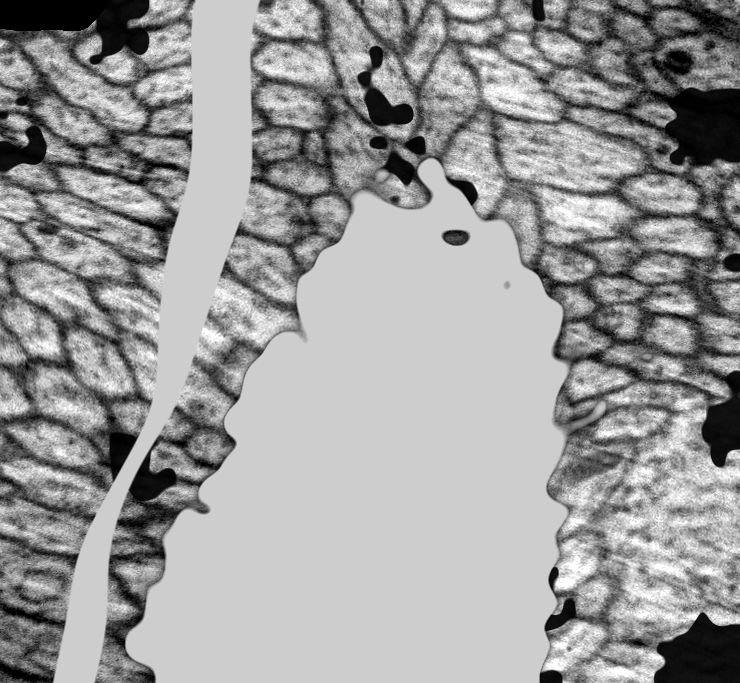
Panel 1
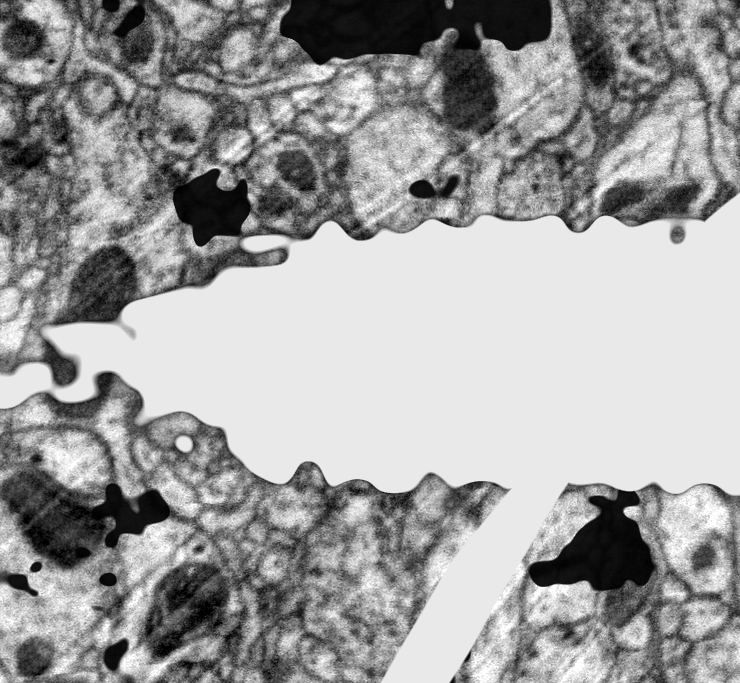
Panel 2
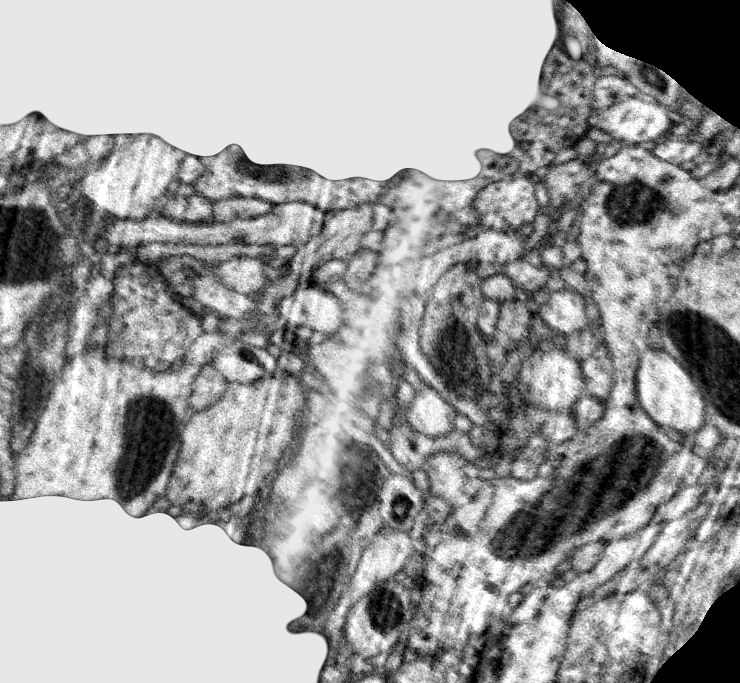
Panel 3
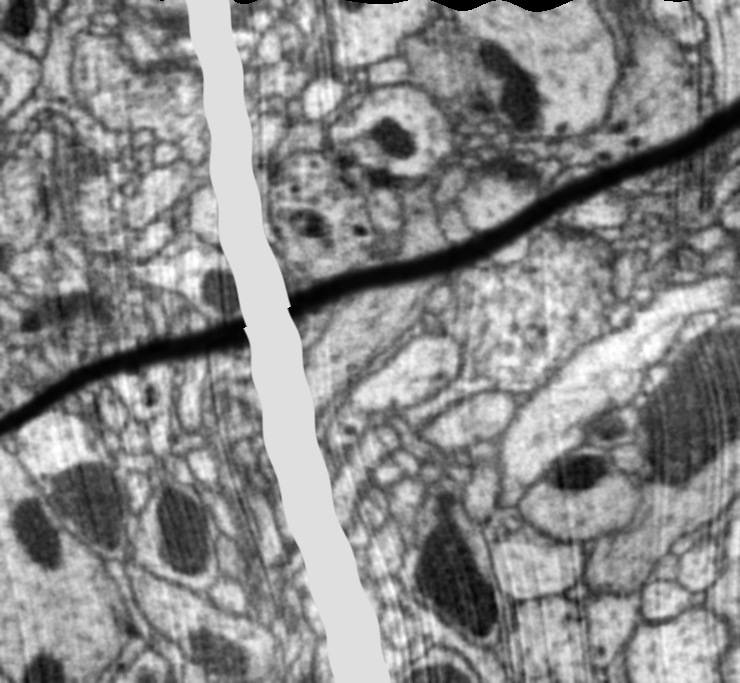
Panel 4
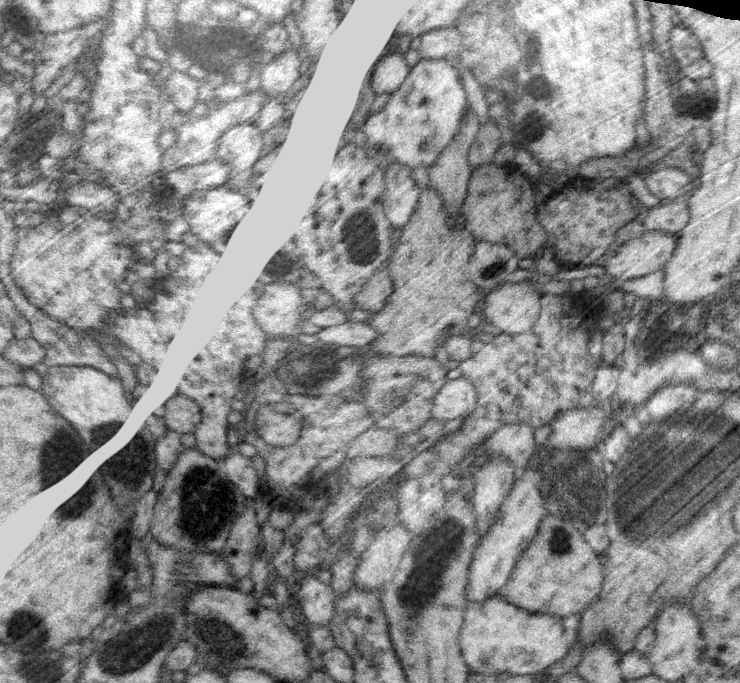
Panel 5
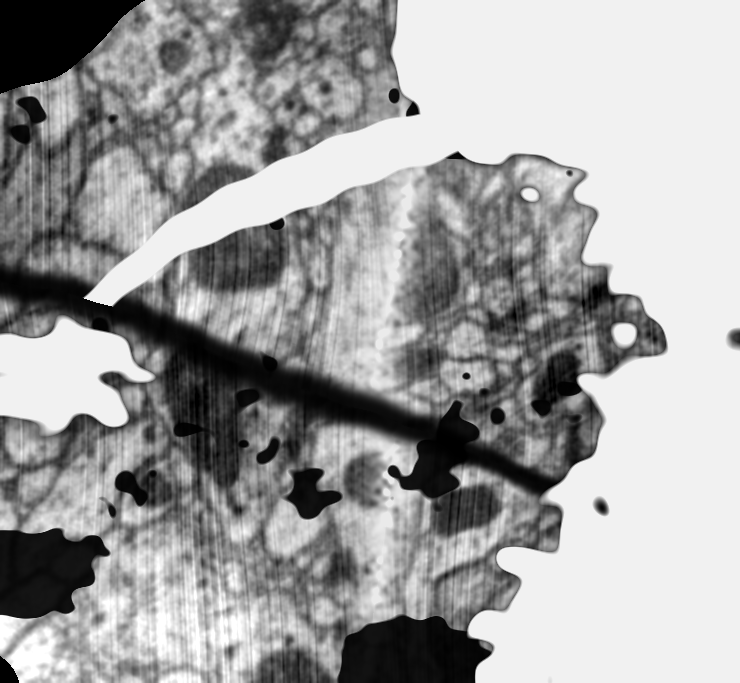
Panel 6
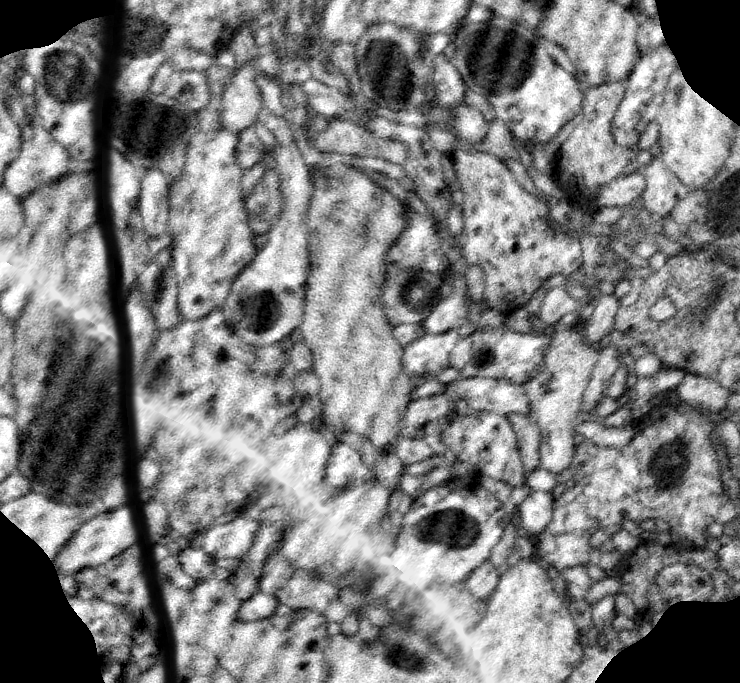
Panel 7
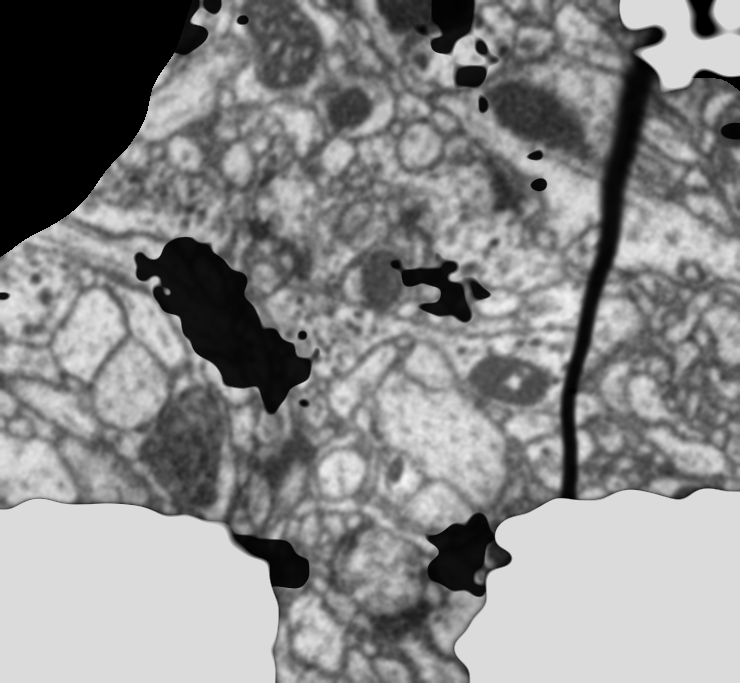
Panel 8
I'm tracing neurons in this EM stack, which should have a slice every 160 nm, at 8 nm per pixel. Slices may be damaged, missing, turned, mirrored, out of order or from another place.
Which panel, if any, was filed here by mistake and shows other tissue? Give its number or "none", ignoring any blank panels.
1

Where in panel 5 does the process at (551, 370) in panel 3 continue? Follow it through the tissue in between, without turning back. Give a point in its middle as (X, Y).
(182, 413)

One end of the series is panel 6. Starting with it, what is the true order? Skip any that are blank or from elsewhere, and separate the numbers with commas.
6, 7, 4, 5, 8, 2, 3

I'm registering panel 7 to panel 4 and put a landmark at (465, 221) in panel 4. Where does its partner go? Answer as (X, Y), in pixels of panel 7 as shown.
(371, 486)

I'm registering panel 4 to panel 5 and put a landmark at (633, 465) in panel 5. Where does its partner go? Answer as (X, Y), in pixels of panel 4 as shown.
(673, 386)

